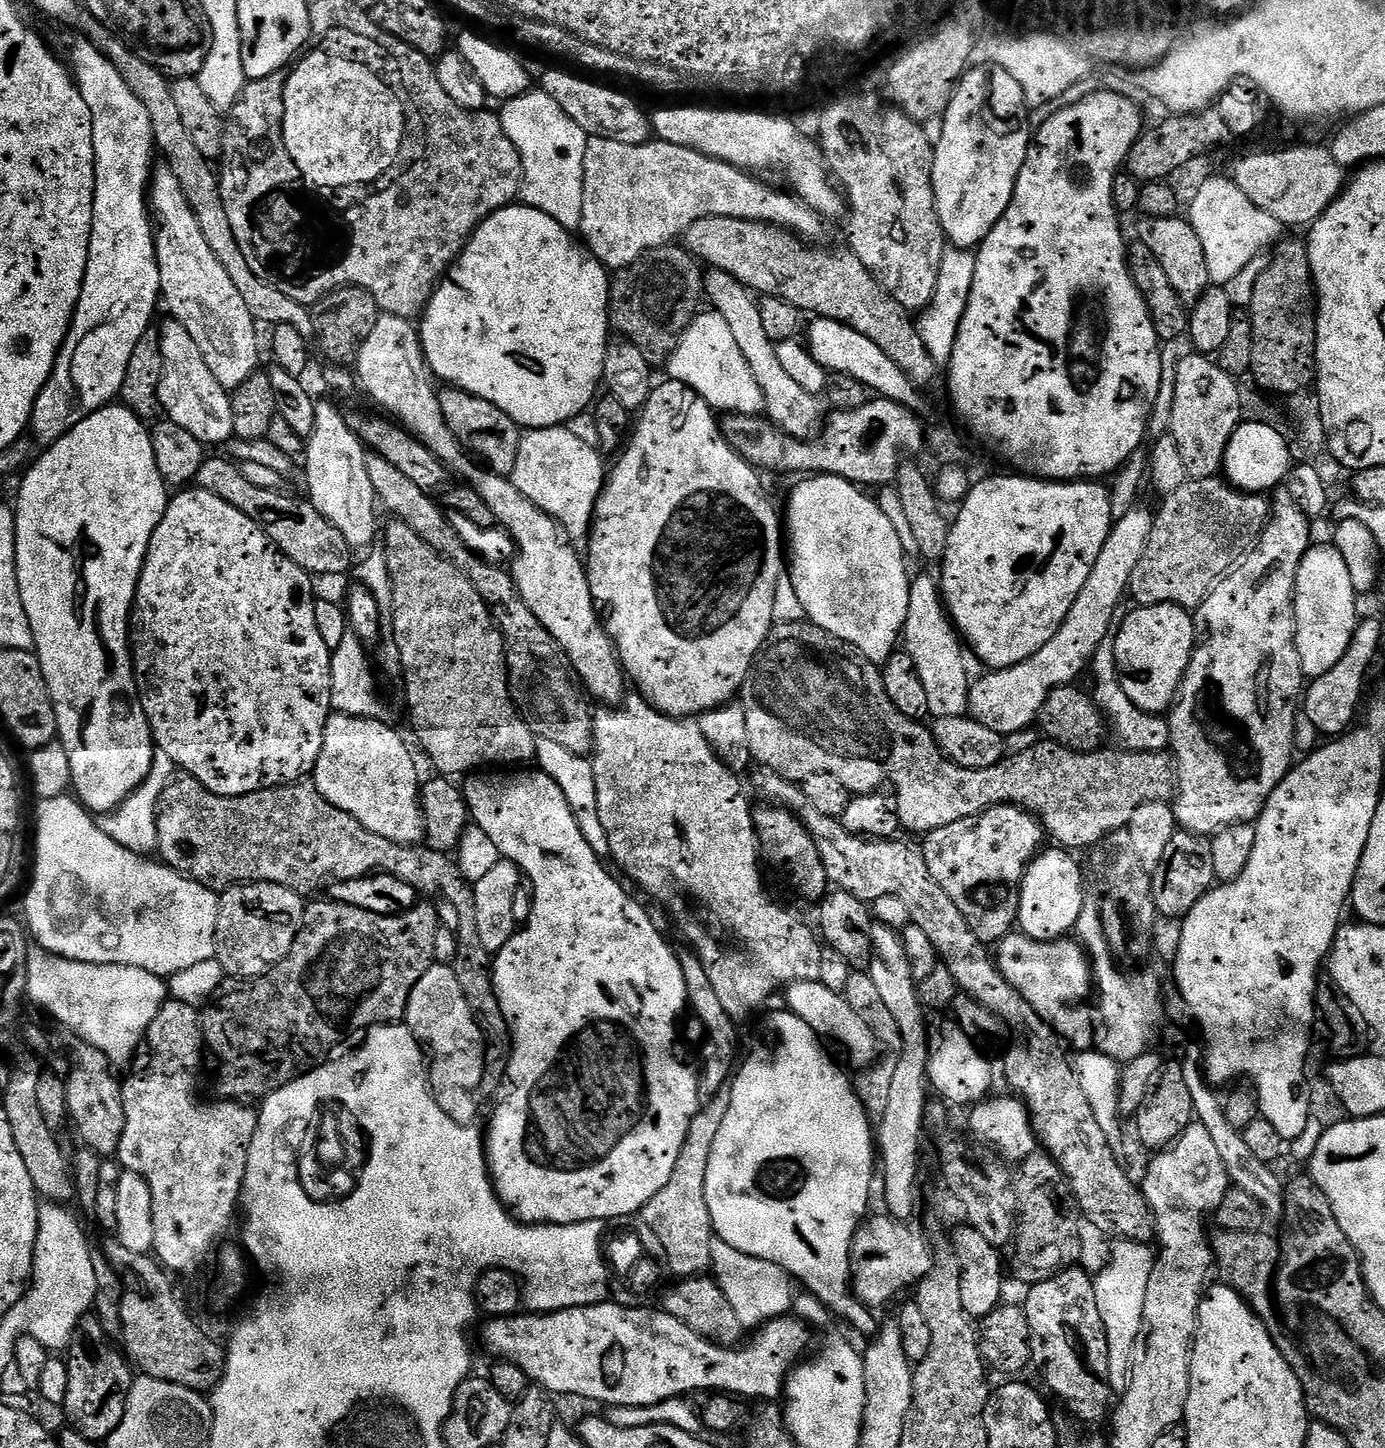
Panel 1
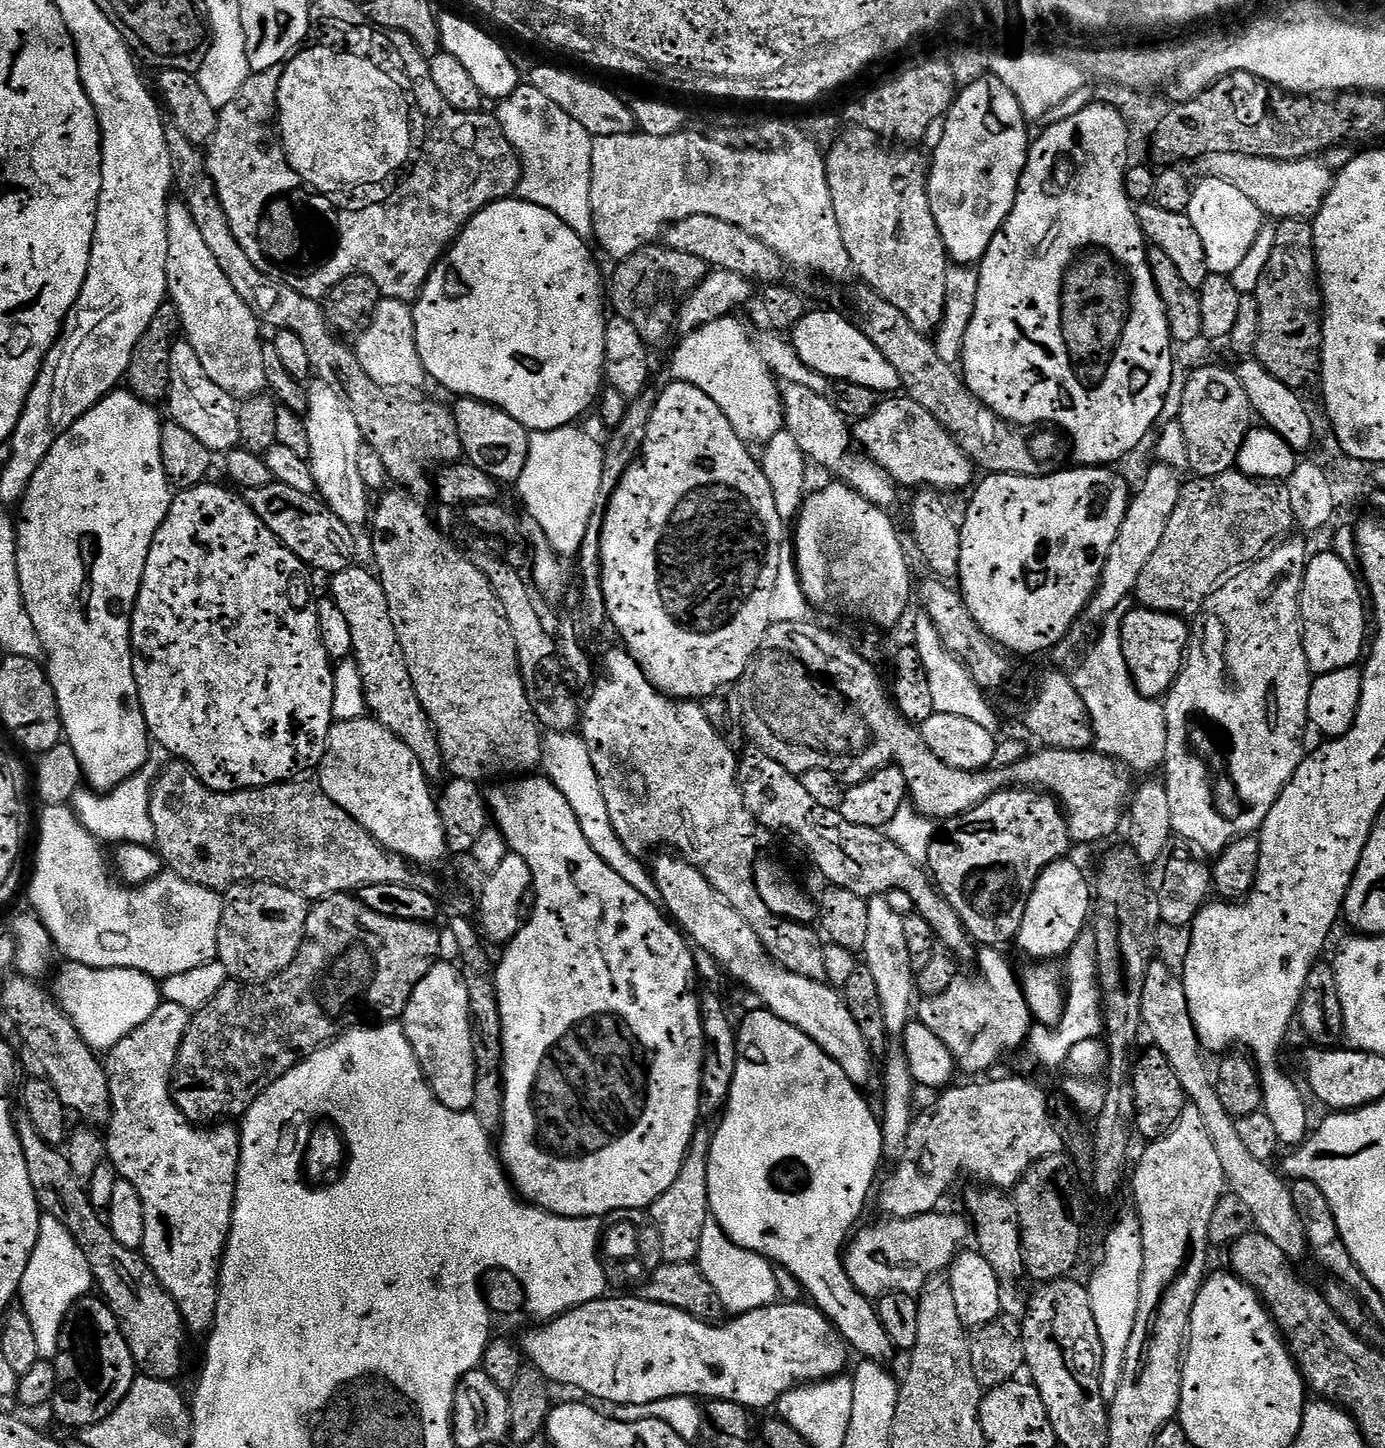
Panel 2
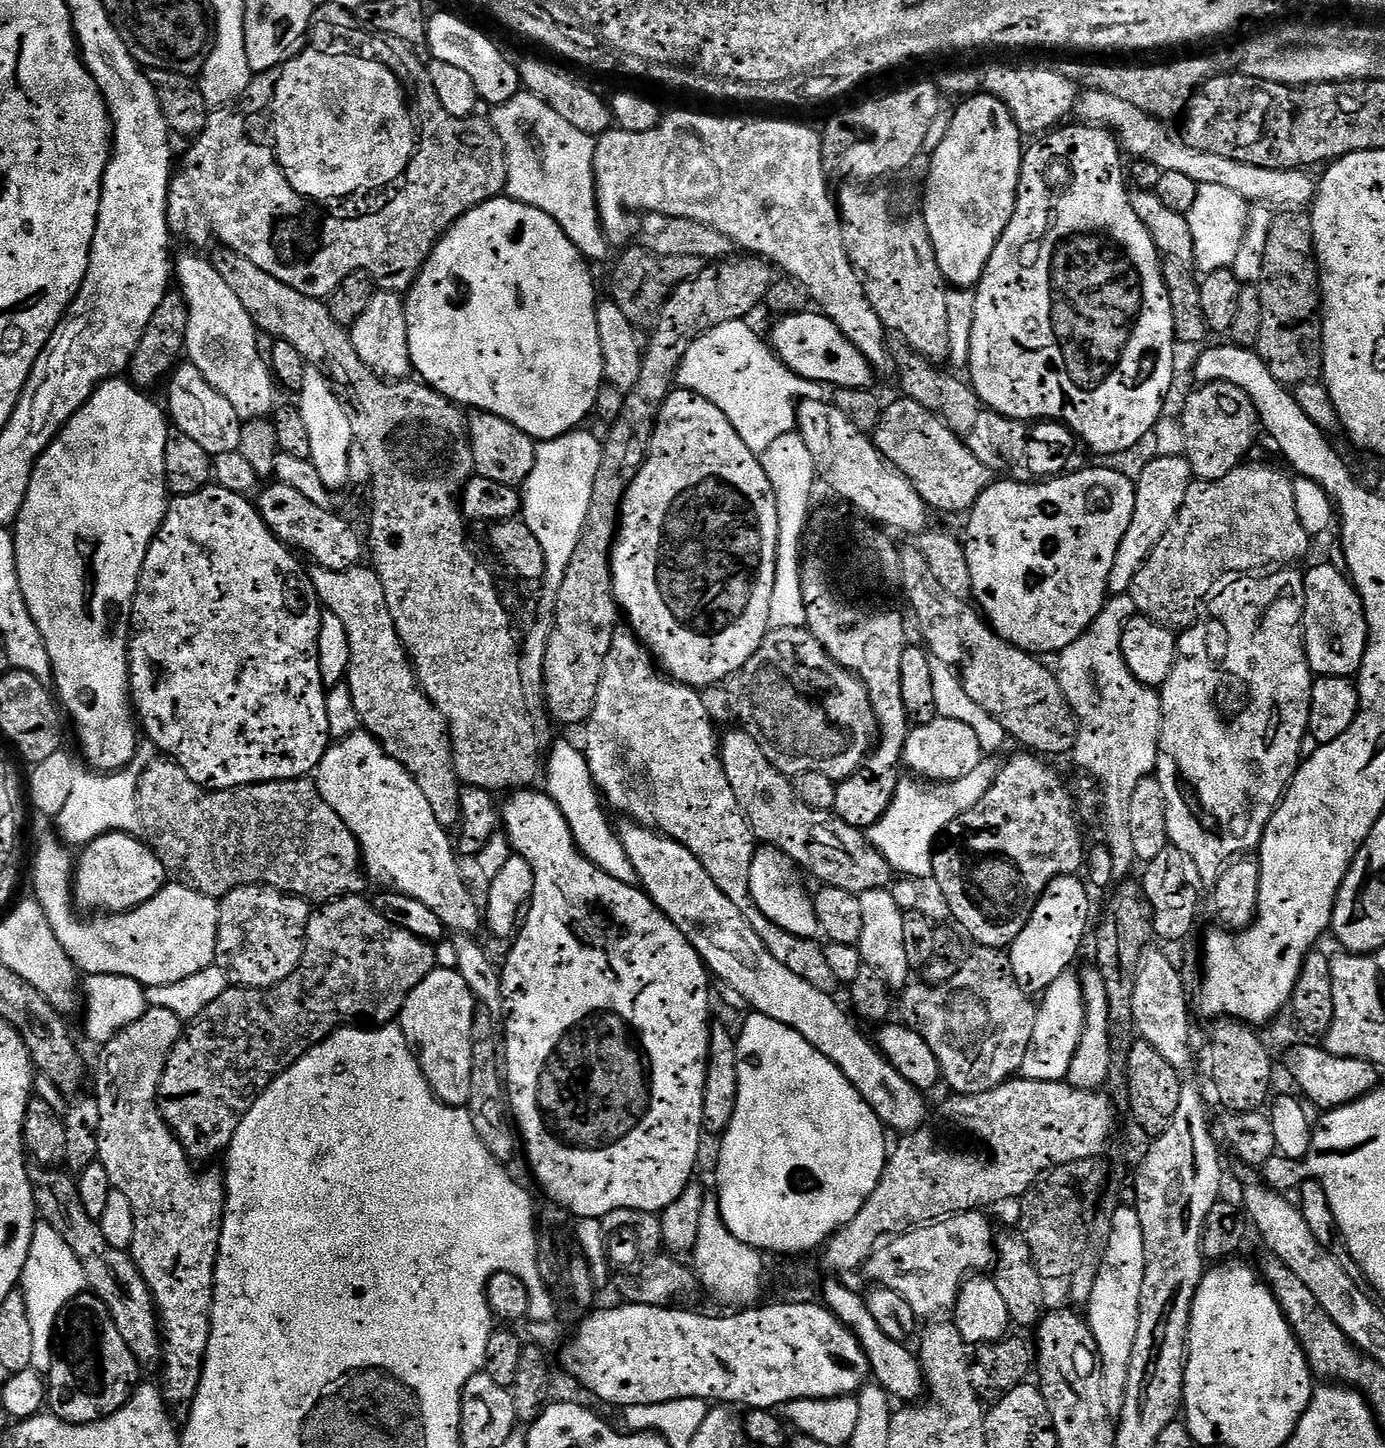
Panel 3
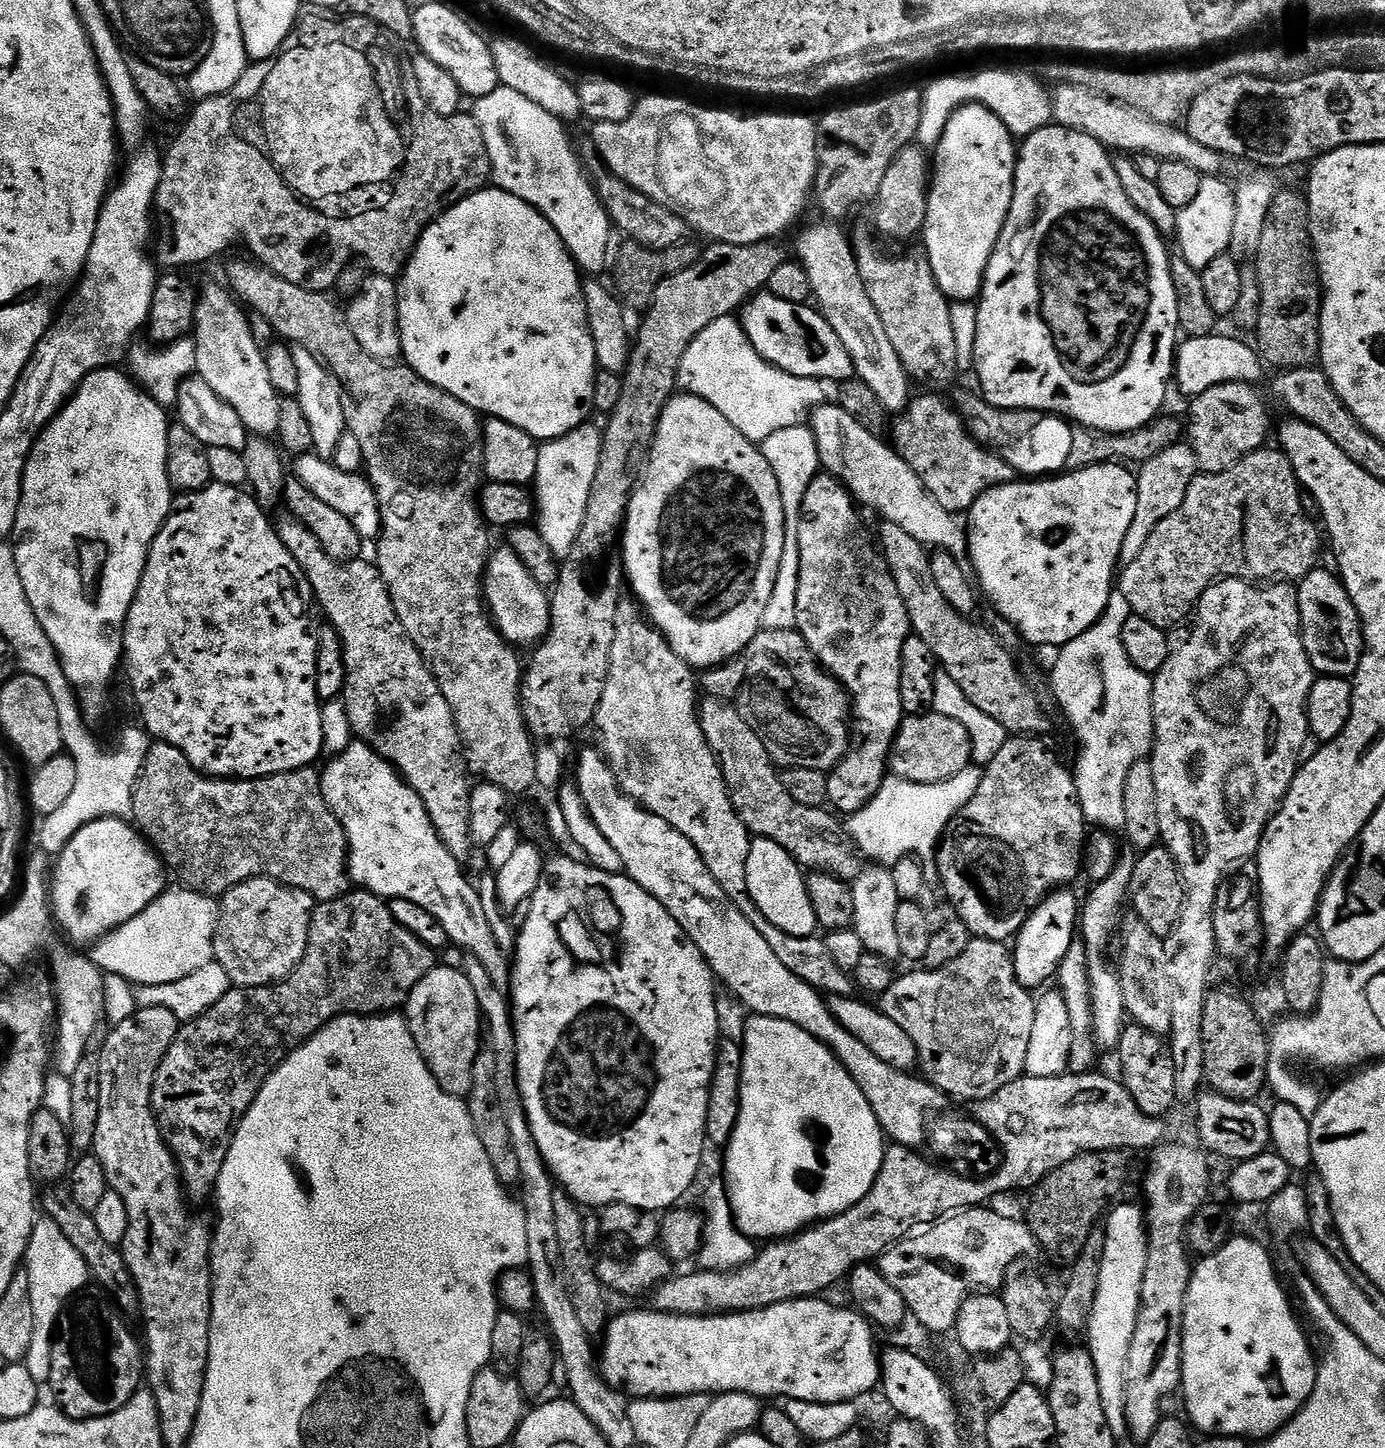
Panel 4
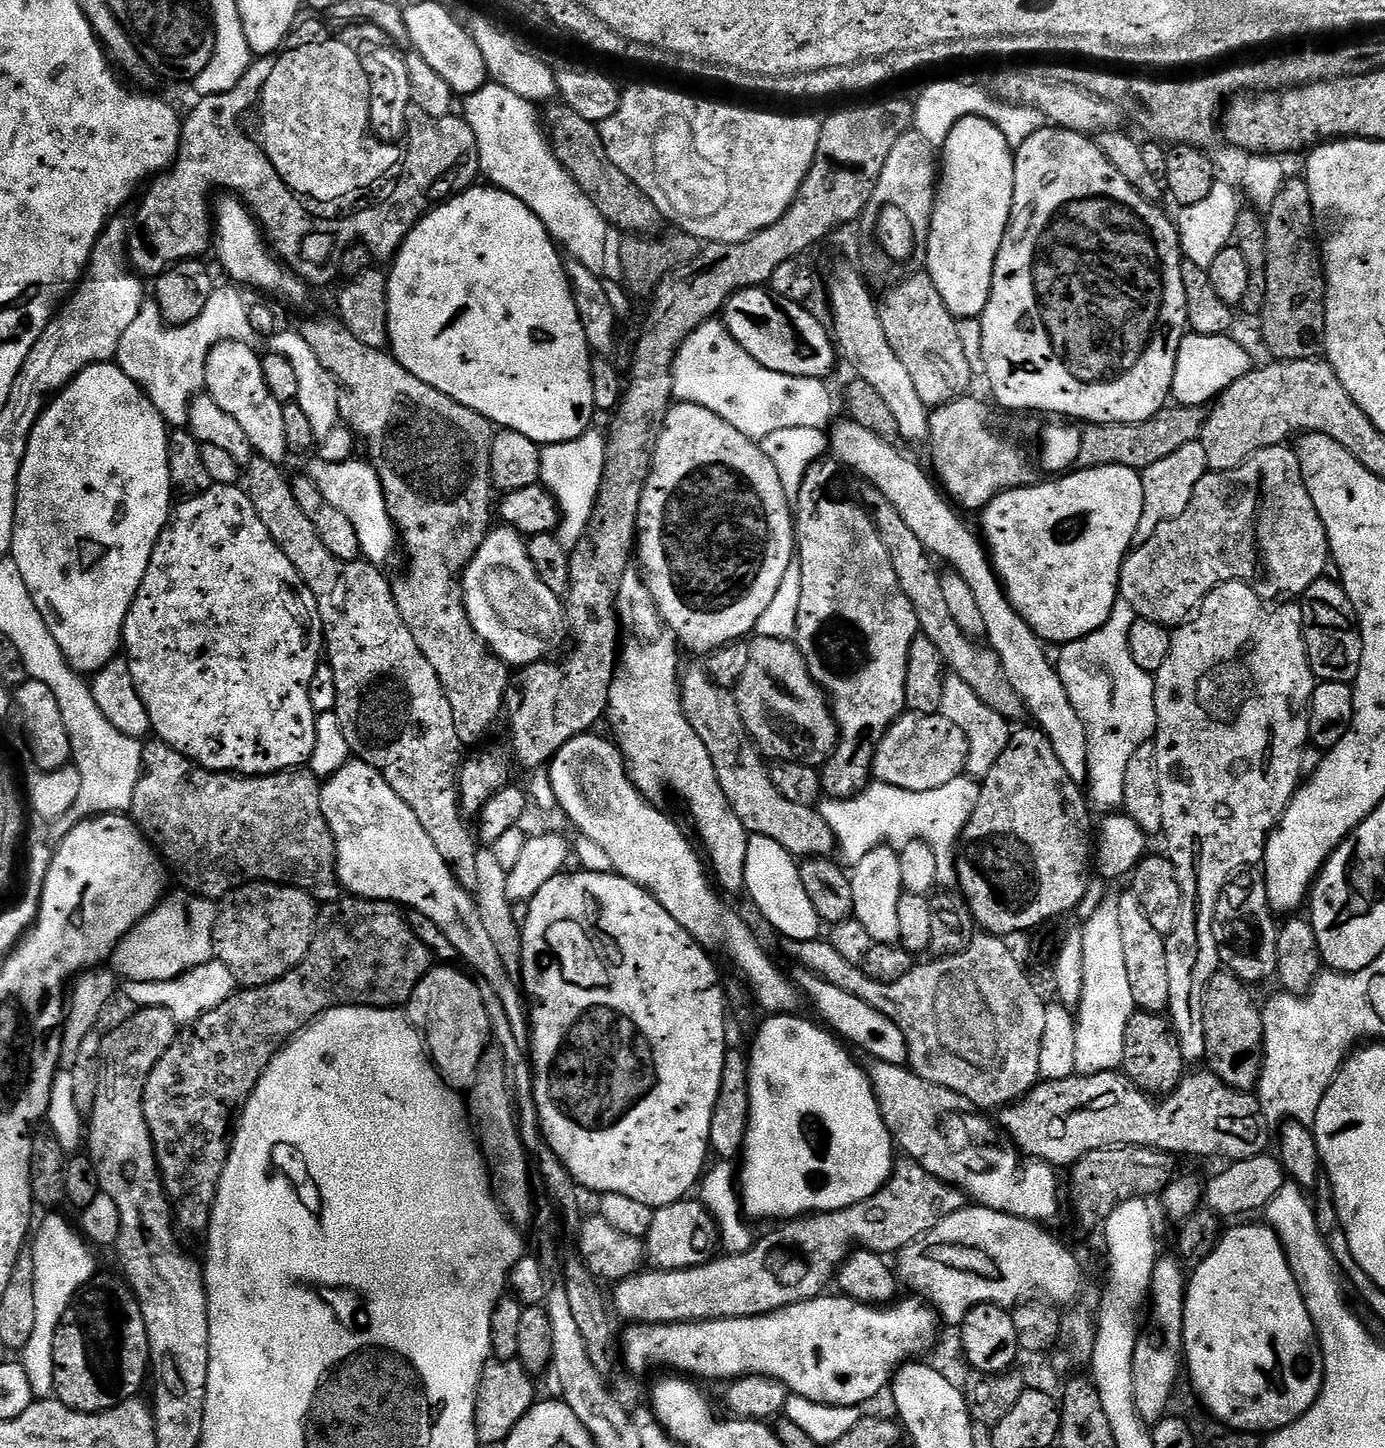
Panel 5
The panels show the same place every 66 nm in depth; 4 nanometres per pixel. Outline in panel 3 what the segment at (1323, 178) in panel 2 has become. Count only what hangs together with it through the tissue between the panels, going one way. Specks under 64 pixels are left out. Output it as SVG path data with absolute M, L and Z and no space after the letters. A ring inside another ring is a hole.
M1089 88L1079 93L1074 105L1079 119L1085 124L1107 128L1116 137L1121 149L1129 152L1129 157L1138 160L1149 160L1158 166L1161 172L1186 174L1186 178L1194 178L1197 186L1213 184L1226 186L1226 190L1234 190L1245 202L1256 206L1271 206L1276 210L1304 210L1311 205L1318 191L1317 181L1312 180L1312 172L1302 168L1290 170L1266 170L1262 166L1250 166L1246 162L1238 162L1234 158L1222 158L1222 154L1208 154L1206 150L1194 150L1194 146L1184 143L1183 135L1176 132L1163 120L1138 110L1138 106L1130 106L1123 98L1114 98L1114 94L1106 94L1102 90Z

